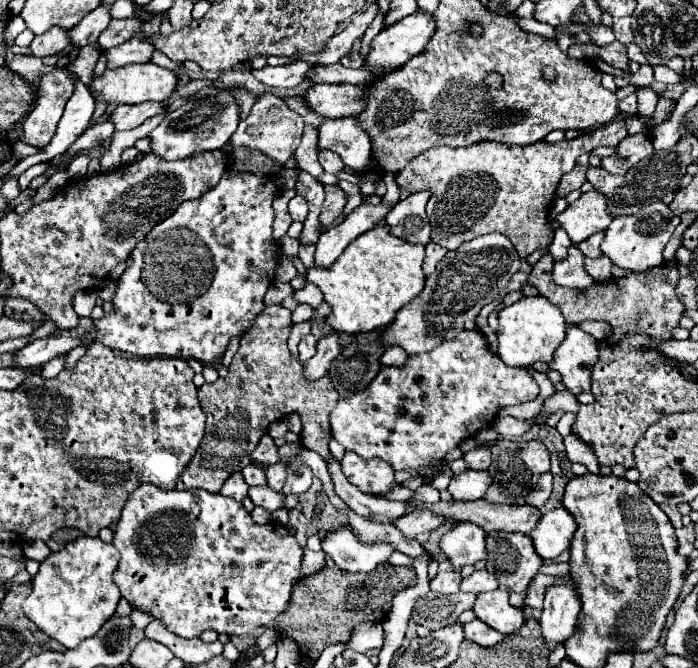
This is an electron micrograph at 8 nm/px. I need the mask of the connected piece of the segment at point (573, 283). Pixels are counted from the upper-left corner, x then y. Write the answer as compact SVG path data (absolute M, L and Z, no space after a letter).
M573 244L569 246L569 254L565 260L557 262L553 268L553 280L559 286L567 286L567 288L587 288L591 286L595 280L585 272L583 268L583 254L581 250Z

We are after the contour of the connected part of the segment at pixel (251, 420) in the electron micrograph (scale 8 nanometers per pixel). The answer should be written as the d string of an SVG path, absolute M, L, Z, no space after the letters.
M281 304L267 306L255 320L253 328L241 338L239 350L229 366L229 374L199 388L199 402L207 416L207 430L197 454L179 476L177 490L203 488L217 494L233 472L241 472L251 464L253 446L257 446L269 424L291 412L297 412L303 420L303 446L323 458L329 456L329 414L333 412L339 396L329 376L311 384L305 382L303 364L295 360L287 348L291 326L293 322L287 308Z

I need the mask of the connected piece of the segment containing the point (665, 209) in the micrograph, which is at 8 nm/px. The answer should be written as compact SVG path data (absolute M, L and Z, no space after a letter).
M663 202L649 204L645 206L645 210L641 210L641 214L617 216L605 232L605 240L601 242L601 252L609 256L611 262L623 270L647 272L663 264L663 248L671 240L677 226L679 226L679 216L675 216L667 204Z

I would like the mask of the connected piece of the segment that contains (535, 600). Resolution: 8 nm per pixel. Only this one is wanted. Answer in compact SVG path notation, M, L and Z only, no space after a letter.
M539 574L531 586L529 586L529 592L527 592L527 598L525 598L525 606L529 608L543 608L543 598L545 598L545 590L549 586L553 586L555 582L563 582L559 578L551 578L551 576L545 576L545 574Z

